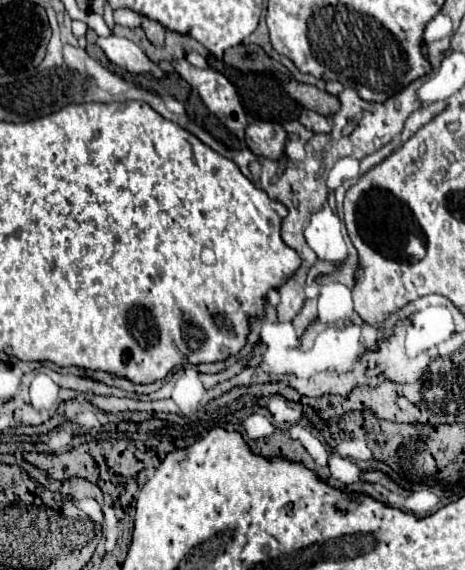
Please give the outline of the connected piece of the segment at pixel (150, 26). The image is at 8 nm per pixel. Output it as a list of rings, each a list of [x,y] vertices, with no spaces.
[[[144,18],[144,20],[142,20],[142,30],[144,30],[146,38],[148,38],[154,46],[162,46],[162,42],[164,42],[164,32],[166,32],[166,30],[164,30],[156,20]]]

